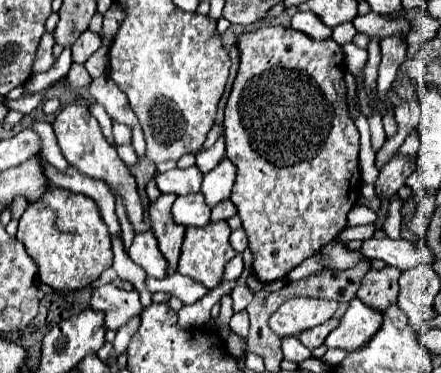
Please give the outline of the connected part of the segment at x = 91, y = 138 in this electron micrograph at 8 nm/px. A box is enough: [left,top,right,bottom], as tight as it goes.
[52,103,150,231]

